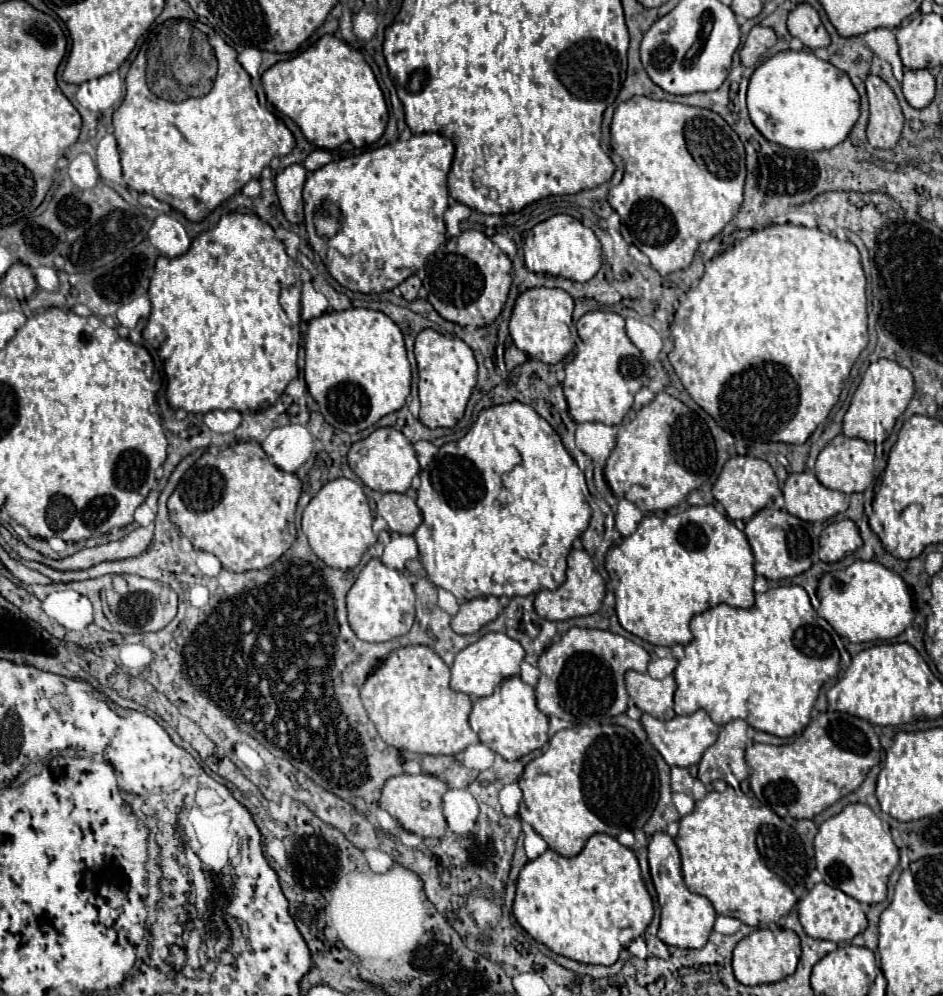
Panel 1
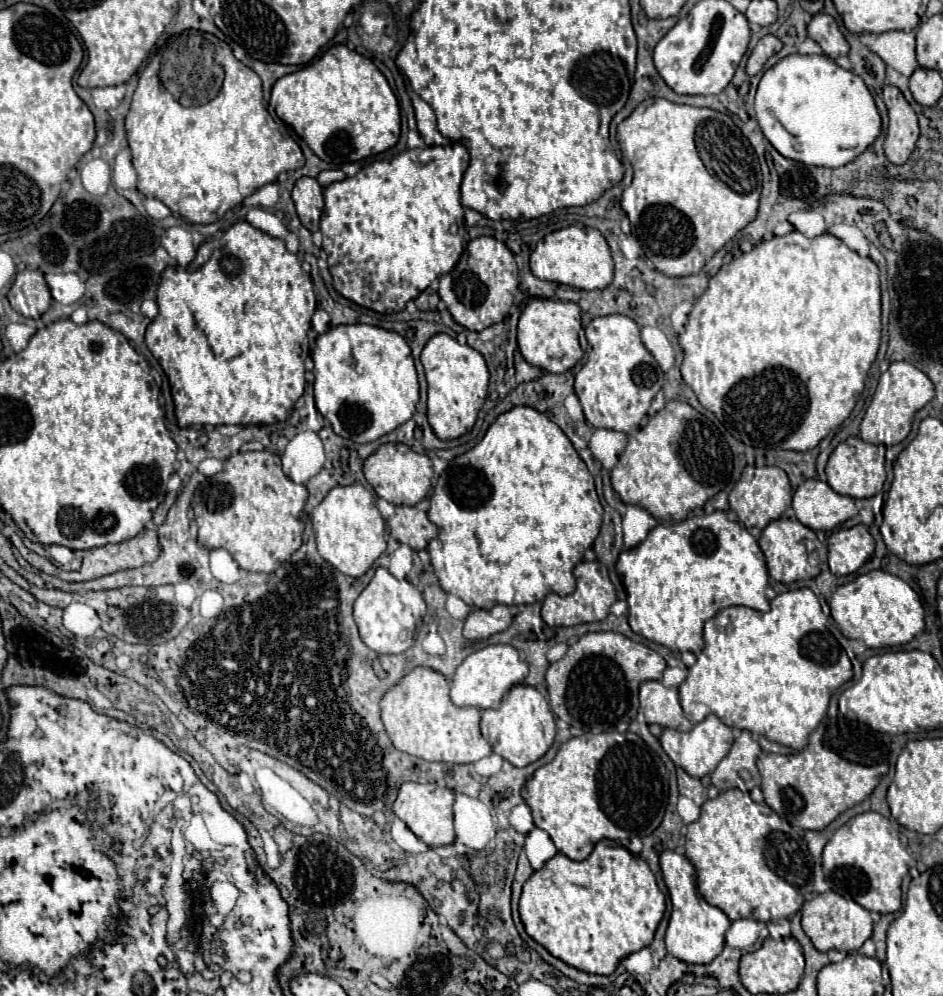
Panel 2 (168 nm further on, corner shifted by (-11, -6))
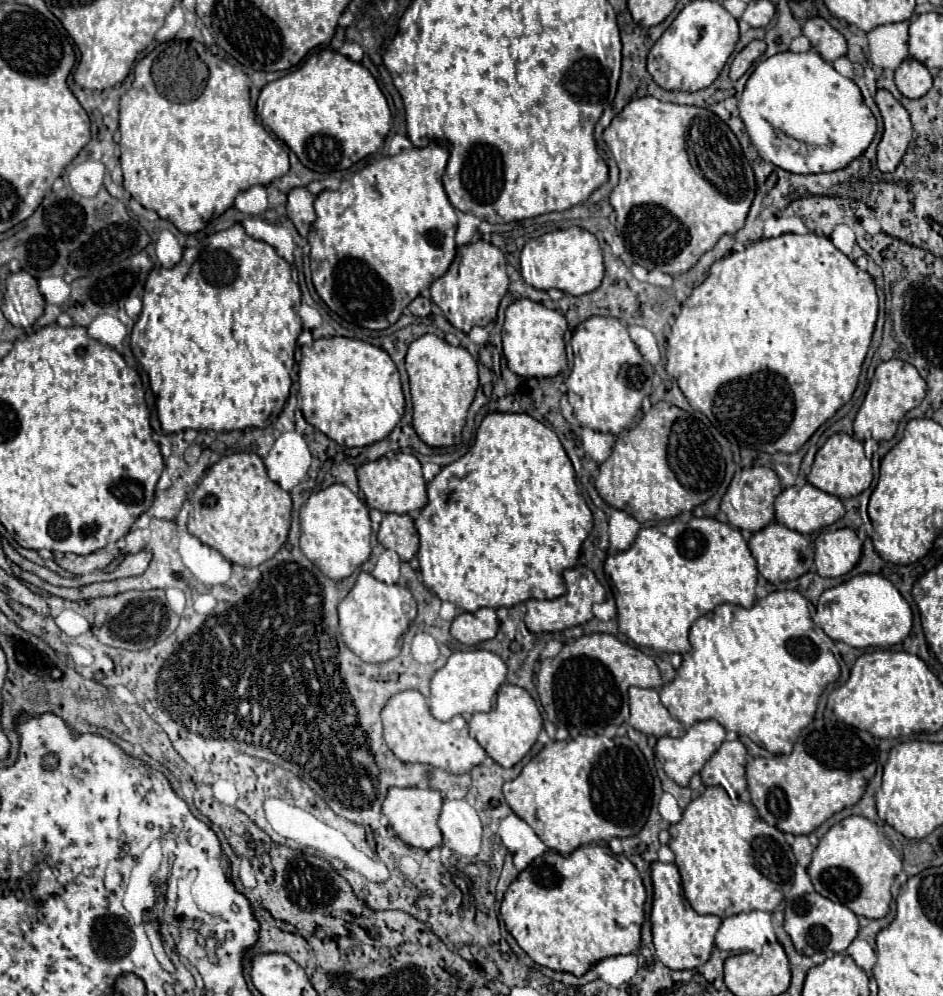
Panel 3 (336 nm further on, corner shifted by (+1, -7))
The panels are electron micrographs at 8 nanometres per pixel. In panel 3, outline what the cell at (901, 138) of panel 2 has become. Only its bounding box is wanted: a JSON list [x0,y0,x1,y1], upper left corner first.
[875,90,913,172]

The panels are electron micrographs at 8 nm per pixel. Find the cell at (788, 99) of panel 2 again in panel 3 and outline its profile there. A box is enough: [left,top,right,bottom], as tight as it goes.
[739,50,877,174]

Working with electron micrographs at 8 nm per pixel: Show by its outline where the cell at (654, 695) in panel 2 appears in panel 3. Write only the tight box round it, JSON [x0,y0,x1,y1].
[629,688,685,736]

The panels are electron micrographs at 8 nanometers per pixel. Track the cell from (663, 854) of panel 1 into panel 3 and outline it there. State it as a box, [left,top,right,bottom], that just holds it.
[651,862,721,970]

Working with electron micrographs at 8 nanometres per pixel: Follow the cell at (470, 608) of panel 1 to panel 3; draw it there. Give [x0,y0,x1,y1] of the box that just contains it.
[451,608,499,644]

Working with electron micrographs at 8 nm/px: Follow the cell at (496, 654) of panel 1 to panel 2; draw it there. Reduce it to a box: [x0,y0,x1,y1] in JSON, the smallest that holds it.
[451,645,527,709]

